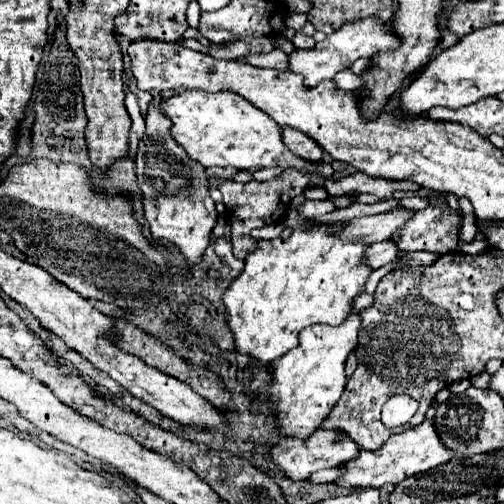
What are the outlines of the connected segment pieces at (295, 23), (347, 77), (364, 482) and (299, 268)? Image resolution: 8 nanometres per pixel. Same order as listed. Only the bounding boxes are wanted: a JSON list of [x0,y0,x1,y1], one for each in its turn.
[[285,13,307,31],[334,69,362,91],[336,421,452,489],[222,219,370,365]]

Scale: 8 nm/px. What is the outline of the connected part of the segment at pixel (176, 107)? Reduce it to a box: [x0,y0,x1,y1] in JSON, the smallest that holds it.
[162,91,332,179]

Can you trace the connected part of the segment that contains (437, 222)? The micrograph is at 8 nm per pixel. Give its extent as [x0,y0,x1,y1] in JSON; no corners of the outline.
[396,207,462,255]

